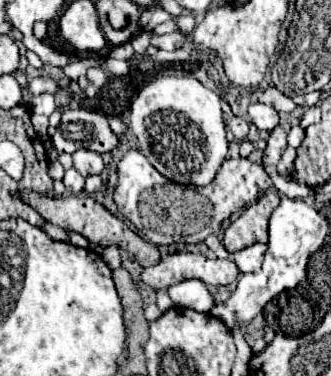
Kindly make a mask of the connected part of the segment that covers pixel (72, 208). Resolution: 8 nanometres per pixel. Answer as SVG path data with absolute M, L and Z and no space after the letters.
M20 193L20 197L24 197L24 201L28 201L28 205L36 205L36 209L40 209L40 215L48 223L54 223L62 229L84 235L90 241L90 245L104 245L104 247L118 245L120 249L124 249L128 253L128 257L134 257L134 261L142 267L150 267L160 261L160 251L152 243L138 237L132 229L126 227L124 221L120 221L116 215L112 215L108 209L104 209L98 201L94 201L90 197L84 199L84 197L70 195L70 197L62 197L62 199L50 199L50 197L36 197L36 193Z

